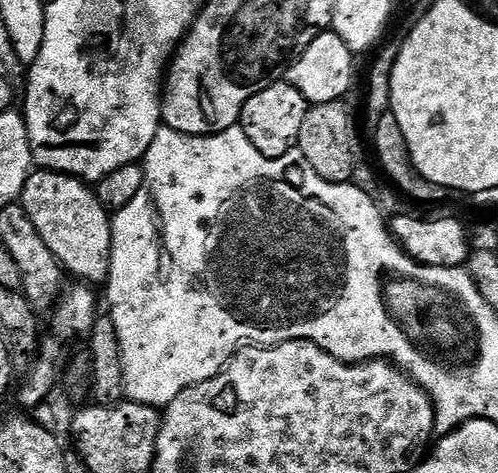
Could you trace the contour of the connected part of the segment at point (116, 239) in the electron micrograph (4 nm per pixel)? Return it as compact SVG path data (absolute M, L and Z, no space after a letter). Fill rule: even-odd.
M162 125L155 133L155 141L151 141L151 145L147 149L143 160L145 169L145 180L143 181L143 189L139 189L139 193L135 196L135 201L131 201L131 205L127 205L121 211L116 212L112 216L113 224L113 257L109 266L109 277L107 280L107 288L109 287L109 311L108 314L115 321L115 329L119 333L119 345L121 346L121 356L123 357L123 381L125 382L125 399L134 403L142 403L148 407L164 409L168 407L171 401L175 401L175 397L179 397L179 393L188 387L199 385L203 381L207 381L211 377L215 377L225 364L246 345L256 345L259 347L275 347L278 343L290 343L291 341L299 341L304 339L313 343L319 349L323 349L329 355L335 356L337 359L343 360L345 363L367 363L370 361L392 361L396 366L404 369L414 380L424 380L425 375L425 359L426 356L422 352L411 349L401 338L401 334L397 332L397 327L393 322L389 322L387 311L379 302L379 277L376 275L376 266L373 259L379 258L379 261L397 261L402 257L397 254L398 244L395 242L390 228L387 226L387 219L384 219L382 208L379 206L378 200L371 198L367 193L363 193L363 189L354 187L352 182L332 183L323 177L319 177L319 173L315 173L315 169L311 169L311 165L307 165L307 157L303 157L303 153L299 149L294 149L286 153L278 159L268 159L259 153L259 149L255 149L255 145L251 145L251 141L247 137L247 133L243 133L243 129L238 125L219 132L218 135L184 135L175 129ZM333 299L345 299L345 303L361 303L361 307L353 307L353 315L333 315Z

